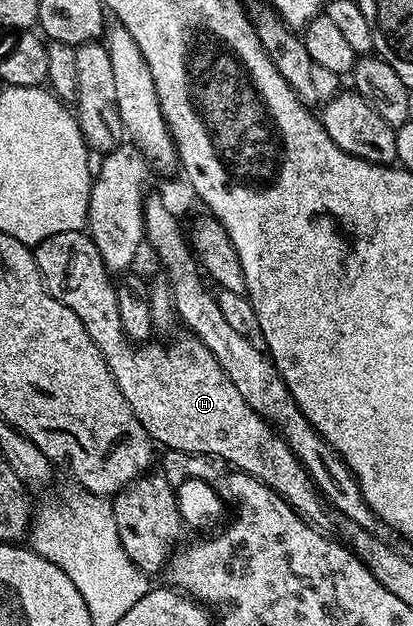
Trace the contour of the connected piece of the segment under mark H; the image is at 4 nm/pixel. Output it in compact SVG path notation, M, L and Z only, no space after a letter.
M84 230L58 232L58 236L50 236L38 243L34 247L34 253L44 287L48 289L50 296L66 304L66 308L70 308L70 312L74 312L74 316L82 320L86 332L90 332L90 340L98 344L98 352L102 352L118 388L122 388L122 396L126 396L130 408L134 408L134 416L138 416L142 428L146 428L153 443L160 445L161 442L161 447L169 450L219 458L233 471L254 476L271 490L278 492L307 522L321 524L320 522L327 520L328 514L324 511L325 499L303 464L296 458L283 437L277 433L272 423L259 415L242 398L241 393L231 383L230 376L202 340L185 336L186 338L174 339L169 346L159 346L156 340L137 344L128 338L119 320L118 286L112 283L115 282L113 275L109 274L98 248Z

